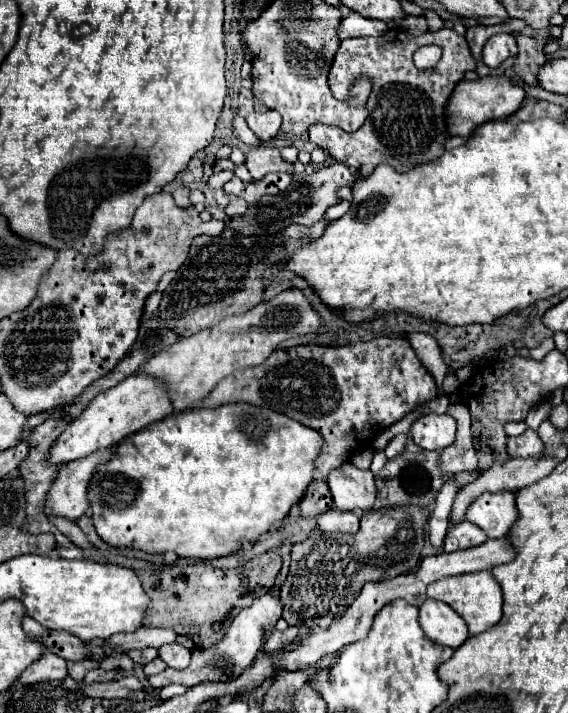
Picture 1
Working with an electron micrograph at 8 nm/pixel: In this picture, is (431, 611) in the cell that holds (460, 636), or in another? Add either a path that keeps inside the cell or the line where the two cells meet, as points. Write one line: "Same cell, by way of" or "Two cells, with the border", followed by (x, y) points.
Same cell, by way of (457, 636)

